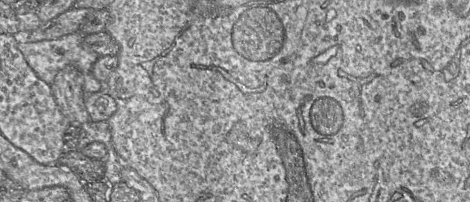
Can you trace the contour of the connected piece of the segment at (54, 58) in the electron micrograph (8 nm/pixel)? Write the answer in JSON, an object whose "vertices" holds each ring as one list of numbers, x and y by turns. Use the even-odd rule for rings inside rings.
{"vertices":[[75,32,54,40,29,42,19,39,18,49,22,52,26,62,36,75,49,85,53,83,60,70,68,65,76,67,83,79,84,92,91,94,103,90,104,83,98,81,92,74,92,67,99,58,99,55,85,46,84,36,81,32]]}

